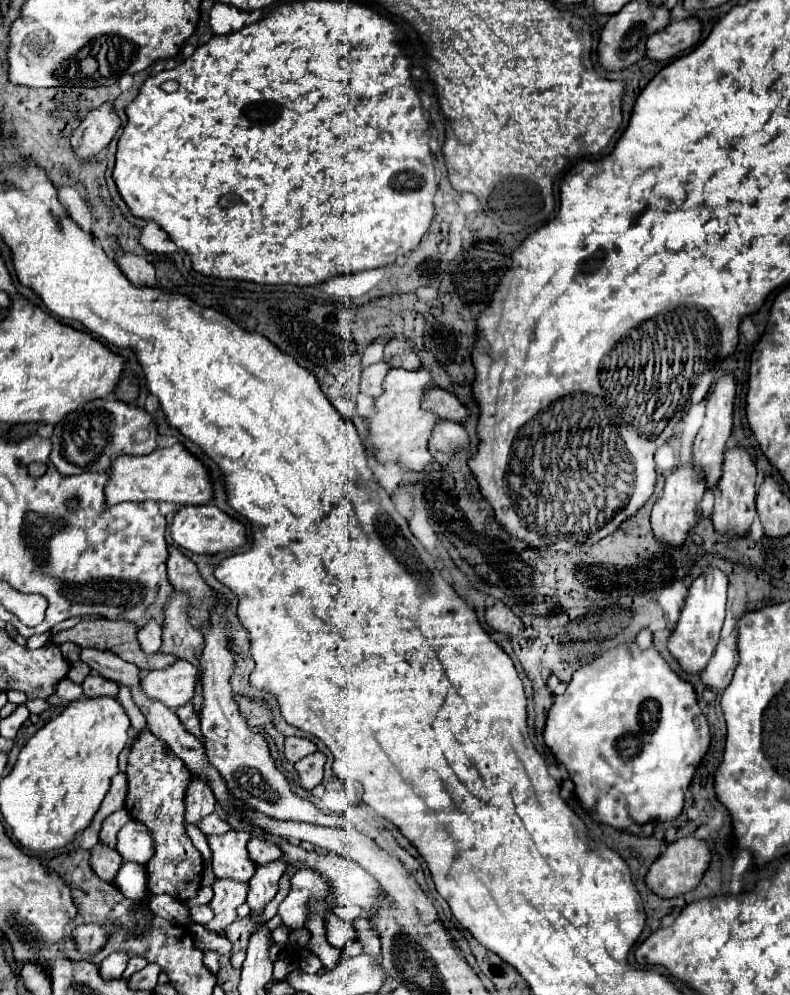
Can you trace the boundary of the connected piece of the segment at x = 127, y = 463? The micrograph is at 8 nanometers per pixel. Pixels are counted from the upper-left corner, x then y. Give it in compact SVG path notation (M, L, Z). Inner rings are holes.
M181 444L171 448L157 448L145 456L119 456L111 462L109 480L105 484L105 498L113 504L123 500L143 502L173 502L173 504L207 504L211 502L211 482L207 468L193 458Z

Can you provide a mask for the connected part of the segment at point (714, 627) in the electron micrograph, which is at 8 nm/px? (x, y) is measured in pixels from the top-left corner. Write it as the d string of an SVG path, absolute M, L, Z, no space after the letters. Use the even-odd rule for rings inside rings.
M709 570L691 584L675 632L671 634L667 644L671 656L679 662L683 672L699 674L705 670L713 650L719 644L719 632L725 618L725 600L727 600L727 576L721 570Z

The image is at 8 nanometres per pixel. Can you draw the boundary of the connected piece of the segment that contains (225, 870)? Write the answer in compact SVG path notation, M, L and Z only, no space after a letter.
M229 830L221 836L207 836L217 878L231 878L245 884L251 880L255 862L249 858L247 852L249 840L251 834L247 834L245 830Z

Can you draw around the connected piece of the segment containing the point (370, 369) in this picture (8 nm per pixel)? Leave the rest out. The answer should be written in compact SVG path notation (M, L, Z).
M377 362L377 364L371 364L367 368L363 368L363 374L361 374L361 382L359 382L359 392L365 394L365 396L377 396L381 394L381 382L387 374L389 366L385 366L385 362Z

